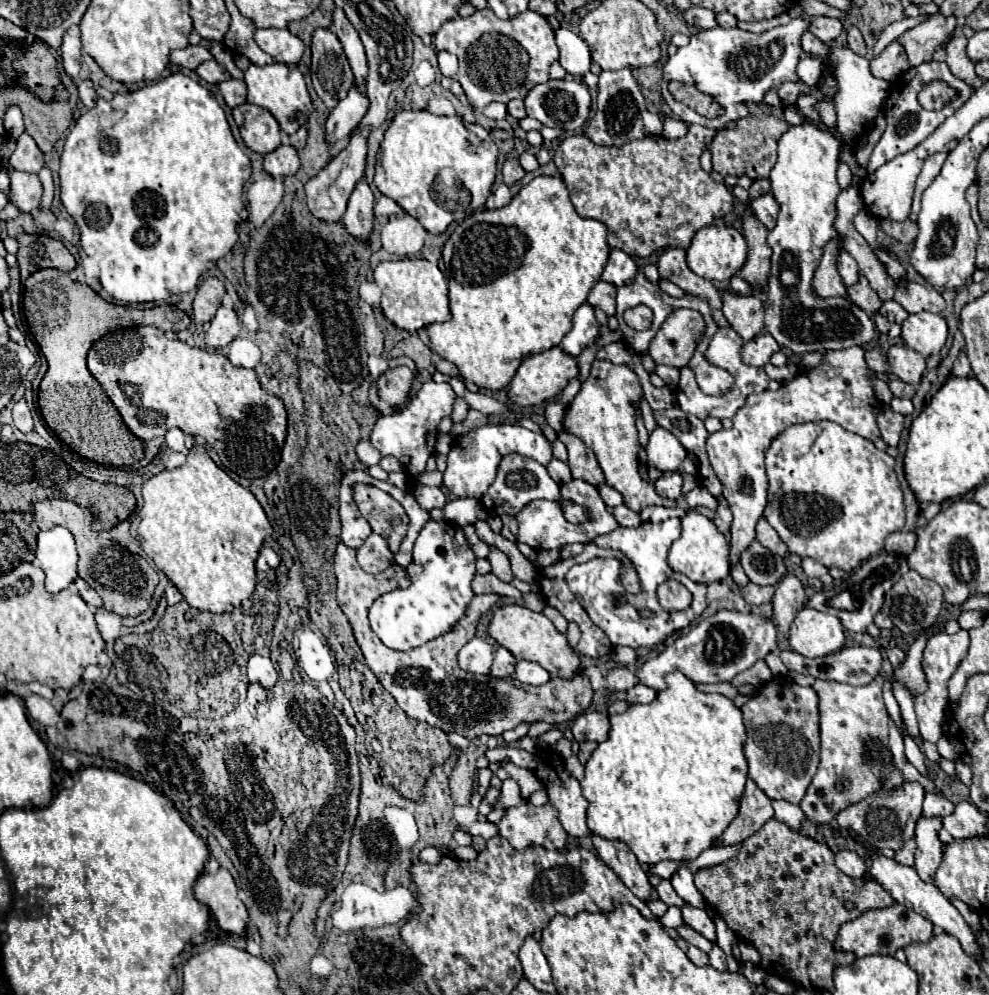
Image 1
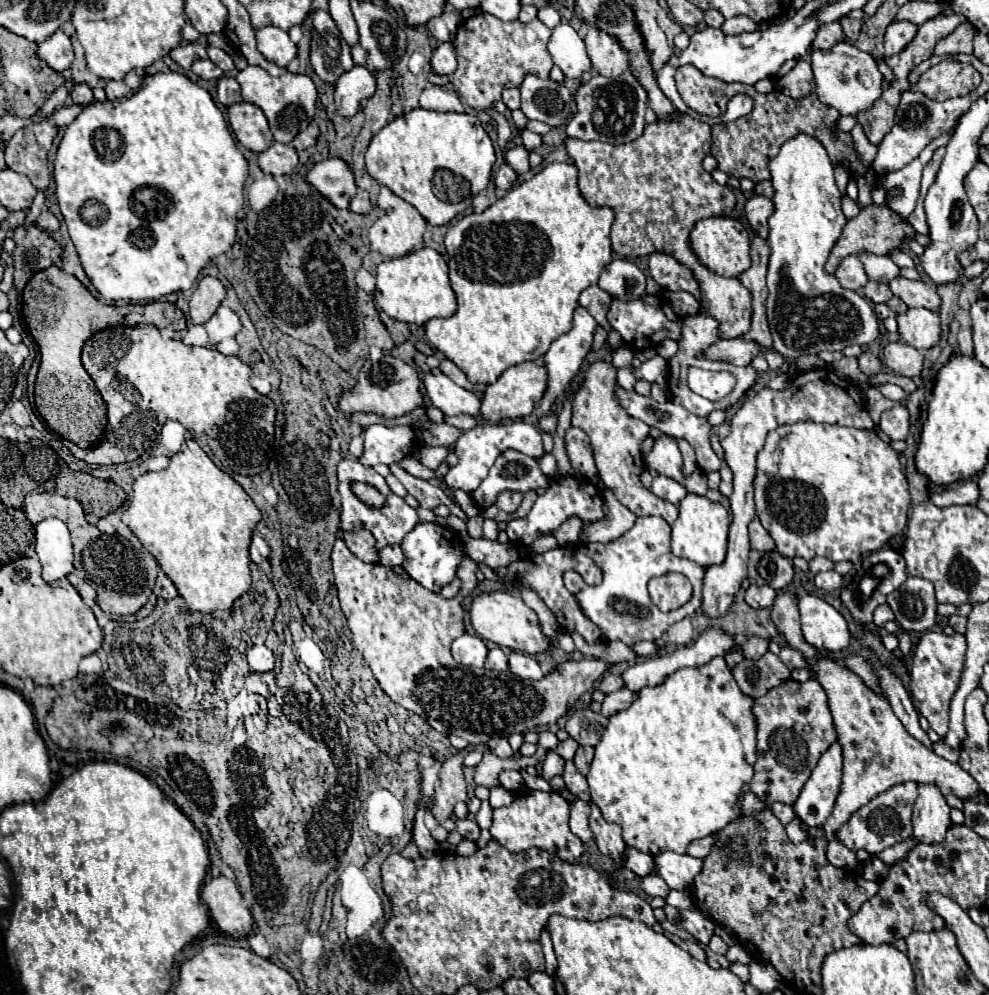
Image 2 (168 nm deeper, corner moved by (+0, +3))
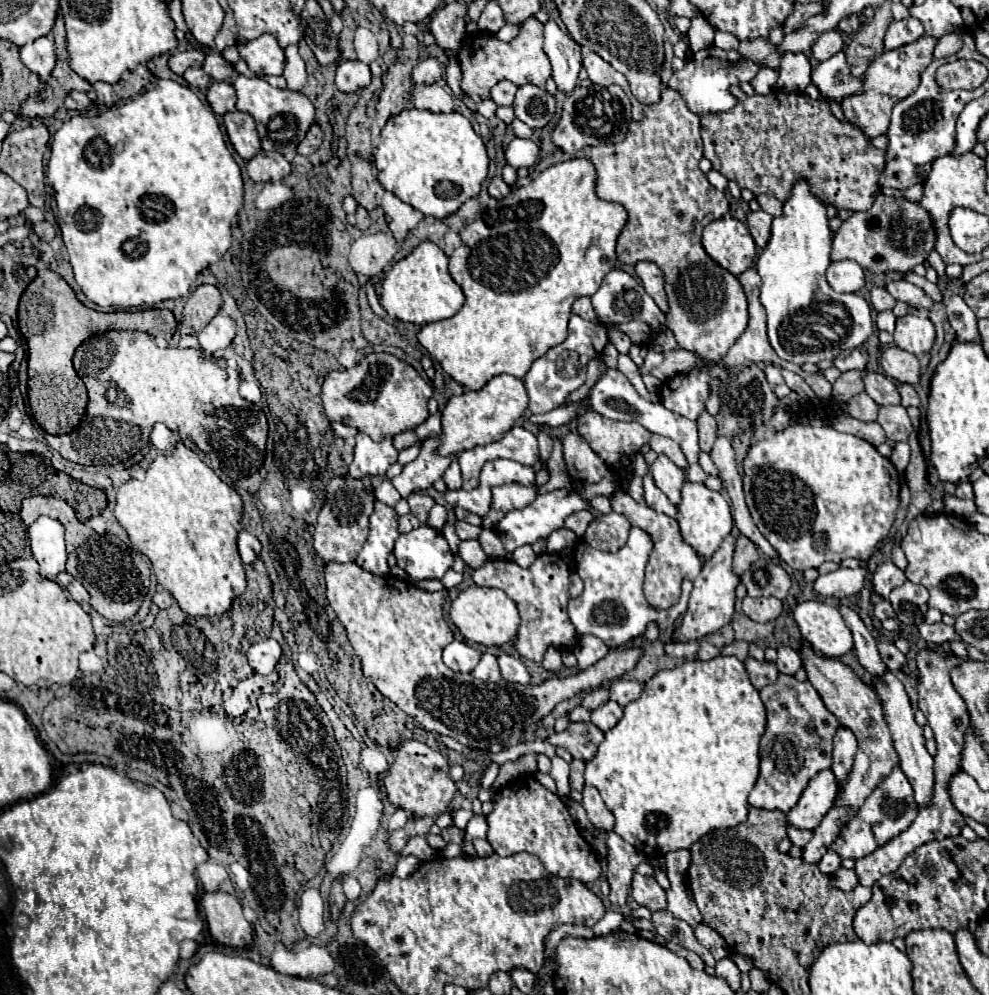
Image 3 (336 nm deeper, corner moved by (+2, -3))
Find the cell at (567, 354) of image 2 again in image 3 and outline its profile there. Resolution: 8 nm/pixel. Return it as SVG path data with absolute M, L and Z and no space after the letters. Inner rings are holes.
M572 315L566 341L552 347L544 357L536 359L524 377L524 385L526 385L526 393L528 393L528 411L546 413L546 411L562 405L566 401L566 397L584 383L588 361L600 357L606 343L608 343L608 333L602 323L586 321L578 315Z

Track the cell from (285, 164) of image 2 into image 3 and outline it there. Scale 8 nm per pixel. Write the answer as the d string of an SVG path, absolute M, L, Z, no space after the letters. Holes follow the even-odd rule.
M260 151L246 163L246 171L254 183L282 181L292 173L292 165L280 153Z

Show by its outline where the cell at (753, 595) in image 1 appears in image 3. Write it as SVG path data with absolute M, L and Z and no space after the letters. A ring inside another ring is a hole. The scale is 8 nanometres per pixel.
M744 597L742 601L742 611L758 623L766 623L766 621L774 621L780 613L782 613L782 601L778 601L776 597Z

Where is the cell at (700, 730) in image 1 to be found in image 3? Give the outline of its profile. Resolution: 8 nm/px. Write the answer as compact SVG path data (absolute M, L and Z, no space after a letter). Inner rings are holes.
M718 655L718 657L708 659L708 661L700 661L700 659L684 661L682 665L674 667L674 669L658 671L650 681L644 683L642 695L636 701L632 701L630 705L626 705L624 717L612 729L606 731L606 739L600 743L596 757L586 763L584 779L586 779L586 785L594 785L602 793L606 807L616 817L614 833L618 833L626 843L634 845L638 851L648 849L648 855L650 853L652 855L660 855L660 853L666 855L666 853L676 851L676 849L688 849L694 841L698 841L698 837L710 833L714 829L728 829L728 827L734 827L734 825L746 821L748 793L752 791L752 787L758 779L758 771L760 771L758 743L760 743L760 737L764 735L764 729L766 729L766 709L764 709L764 703L762 703L758 691L750 683L748 671L746 671L742 661L738 661L734 655Z

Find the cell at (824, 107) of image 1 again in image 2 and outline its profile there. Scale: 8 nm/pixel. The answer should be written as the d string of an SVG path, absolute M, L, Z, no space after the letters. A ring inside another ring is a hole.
M780 91L762 95L758 93L754 99L754 109L752 113L756 117L752 117L752 113L730 121L730 123L718 123L712 127L712 157L718 161L718 169L724 171L726 175L734 175L738 179L746 177L754 183L766 181L770 179L770 171L768 171L768 161L774 159L778 155L778 149L784 141L788 141L792 135L796 133L808 133L808 135L816 135L822 145L824 145L832 163L842 163L844 167L848 167L849 173L852 175L862 175L866 169L860 163L856 151L854 151L853 141L850 133L834 131L834 123L838 121L840 113L824 103L820 103L818 95L812 93L804 99L792 99L786 97Z

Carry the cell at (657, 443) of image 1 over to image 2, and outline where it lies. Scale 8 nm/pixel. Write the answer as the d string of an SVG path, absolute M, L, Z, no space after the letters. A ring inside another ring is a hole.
M662 435L654 441L654 447L648 455L644 455L646 467L658 471L660 475L672 477L678 483L684 483L684 475L682 475L682 455L678 449L678 443L674 437Z

